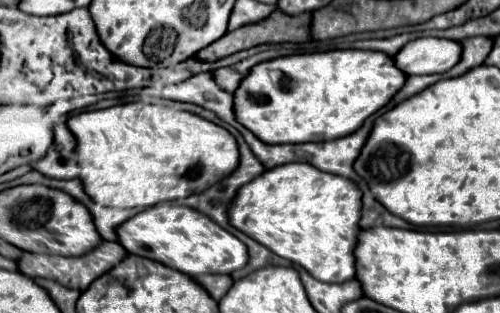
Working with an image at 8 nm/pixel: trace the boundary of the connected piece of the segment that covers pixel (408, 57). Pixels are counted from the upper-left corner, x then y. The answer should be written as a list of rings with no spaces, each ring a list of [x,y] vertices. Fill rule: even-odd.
[[[421,37],[407,43],[397,55],[397,67],[407,75],[445,73],[461,59],[461,43],[451,39]]]

